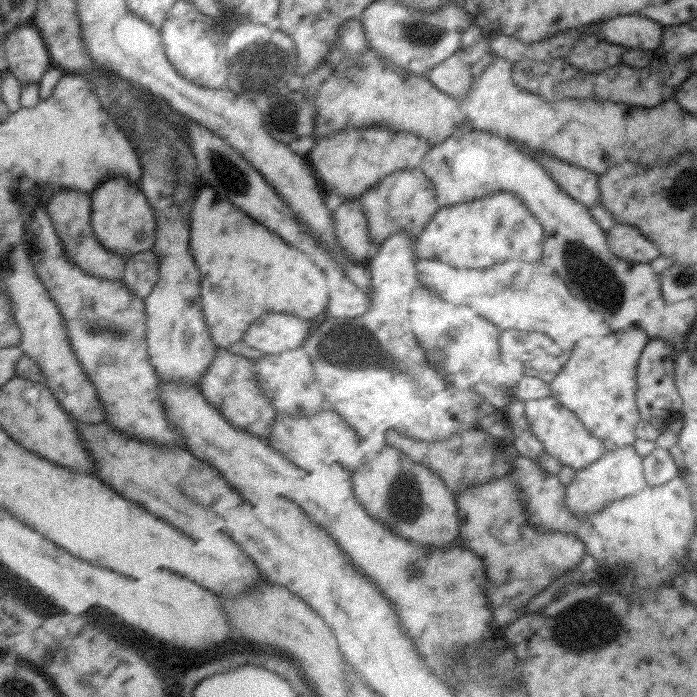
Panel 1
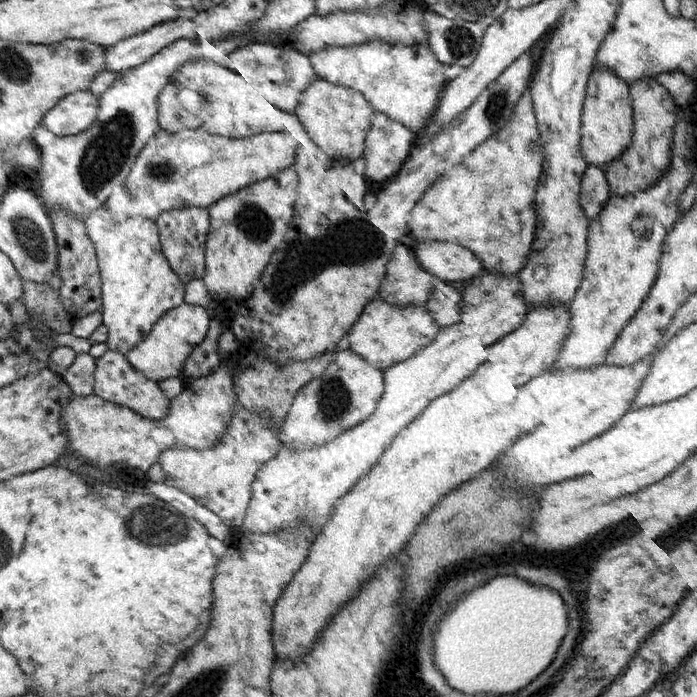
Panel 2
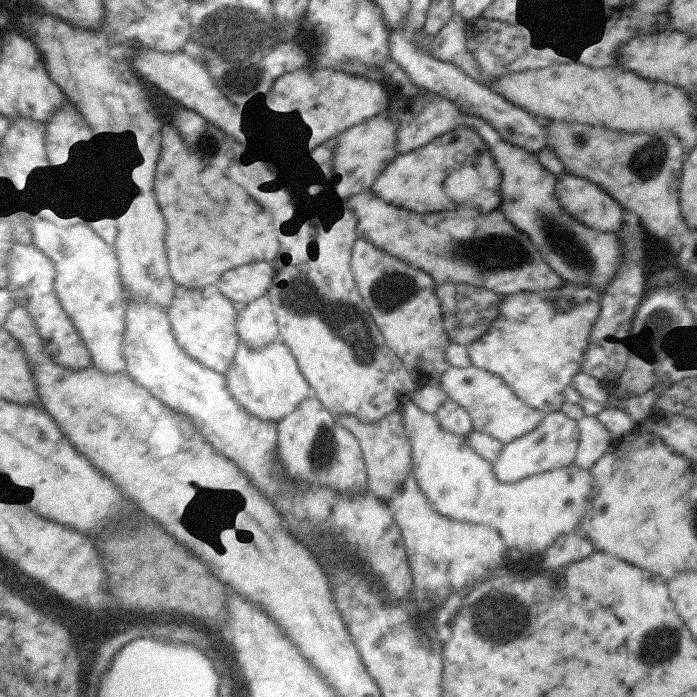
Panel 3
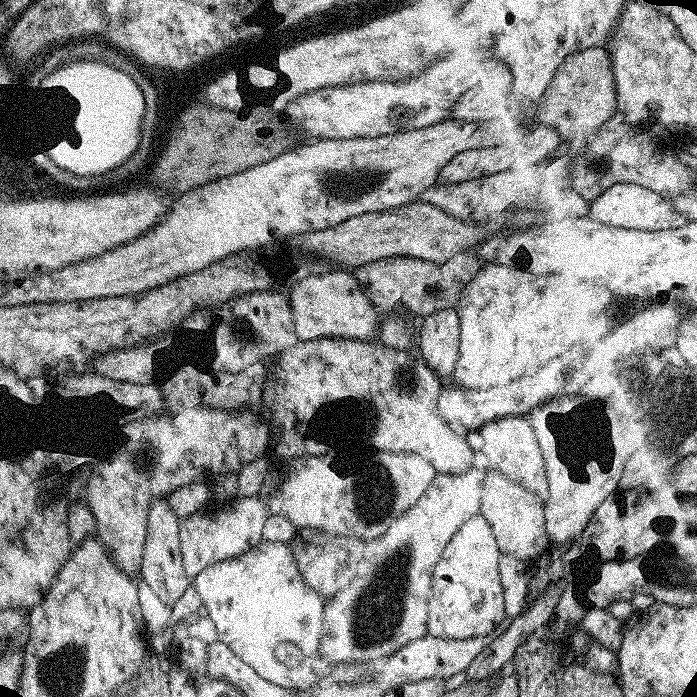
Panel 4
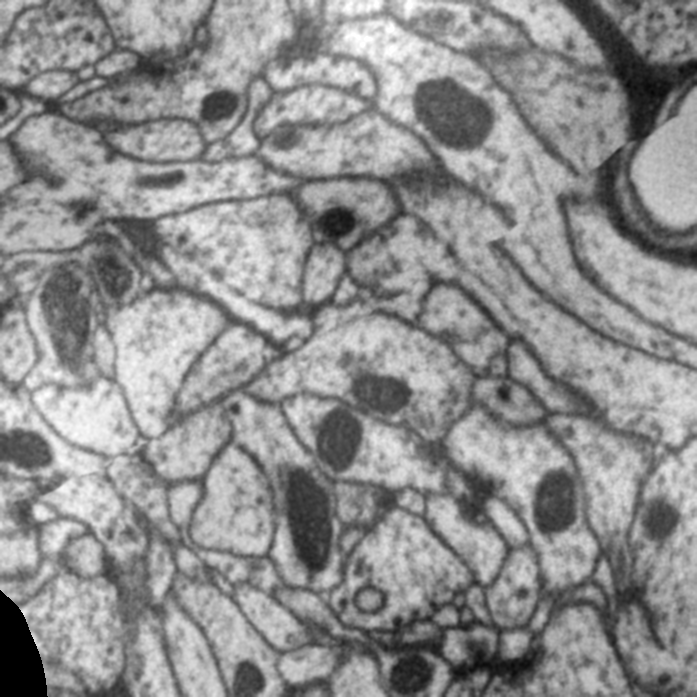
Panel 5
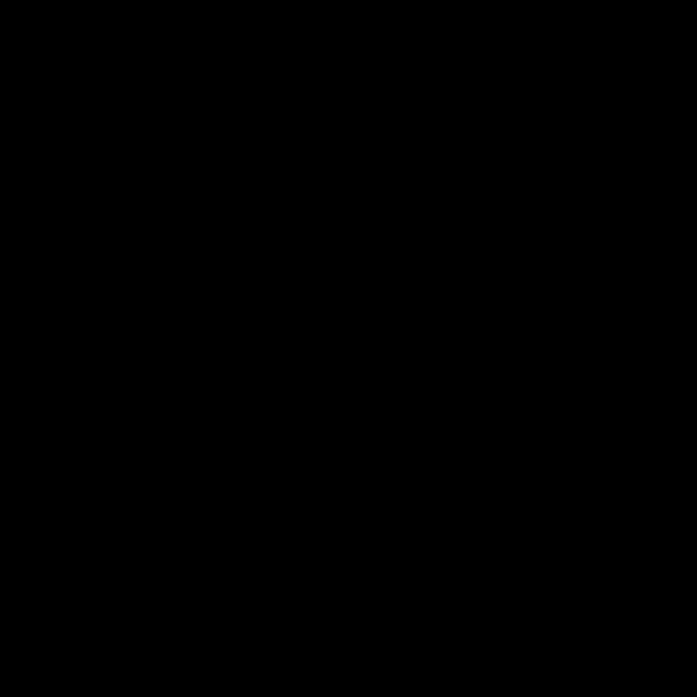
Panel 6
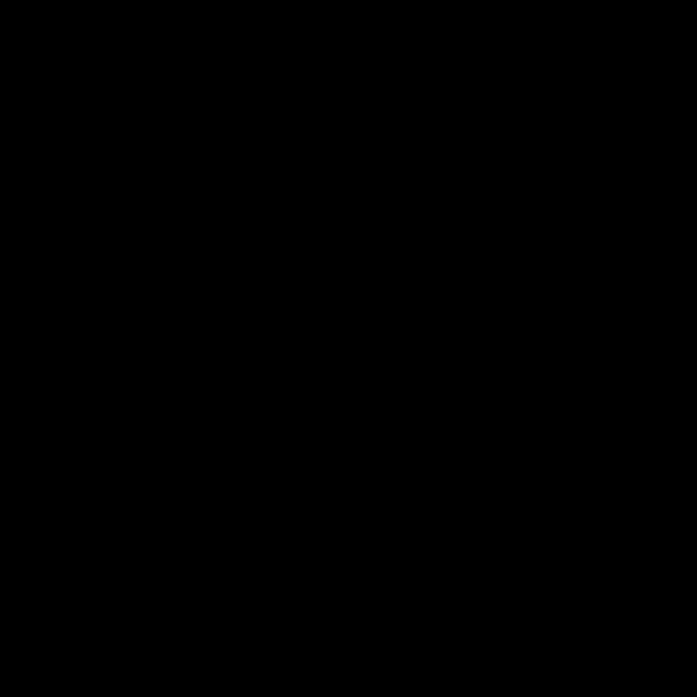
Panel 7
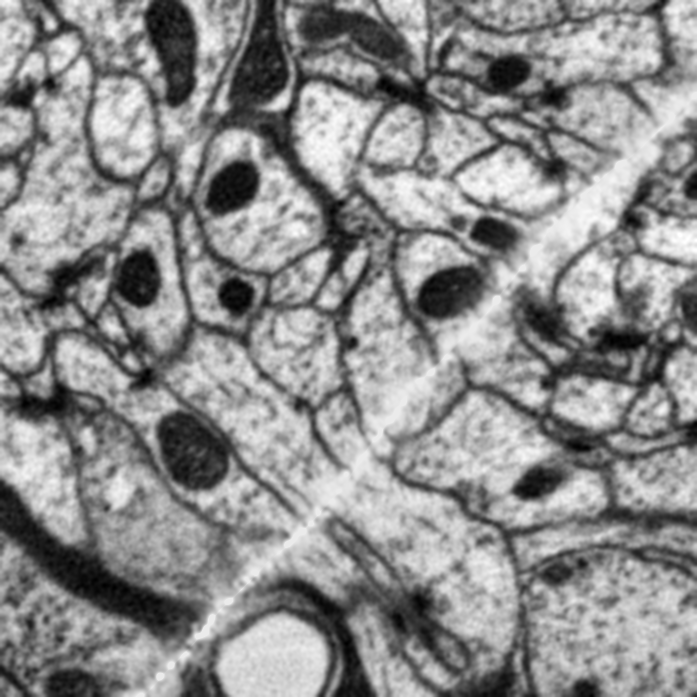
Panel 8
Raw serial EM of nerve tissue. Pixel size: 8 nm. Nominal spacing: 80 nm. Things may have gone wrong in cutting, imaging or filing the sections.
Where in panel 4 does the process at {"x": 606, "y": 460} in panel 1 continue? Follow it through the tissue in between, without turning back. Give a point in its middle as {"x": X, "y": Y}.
{"x": 162, "y": 565}

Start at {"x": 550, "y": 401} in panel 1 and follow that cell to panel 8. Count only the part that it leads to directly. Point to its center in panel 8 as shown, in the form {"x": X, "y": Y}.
{"x": 594, "y": 405}

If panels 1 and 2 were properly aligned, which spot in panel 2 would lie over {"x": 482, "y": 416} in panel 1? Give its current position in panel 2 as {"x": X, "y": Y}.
{"x": 253, "y": 329}

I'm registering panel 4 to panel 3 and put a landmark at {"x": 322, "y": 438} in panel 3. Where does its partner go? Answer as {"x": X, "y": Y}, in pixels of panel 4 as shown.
{"x": 252, "y": 335}

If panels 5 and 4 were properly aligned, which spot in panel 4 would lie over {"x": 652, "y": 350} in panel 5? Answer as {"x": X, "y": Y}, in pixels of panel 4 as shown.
{"x": 74, "y": 297}

